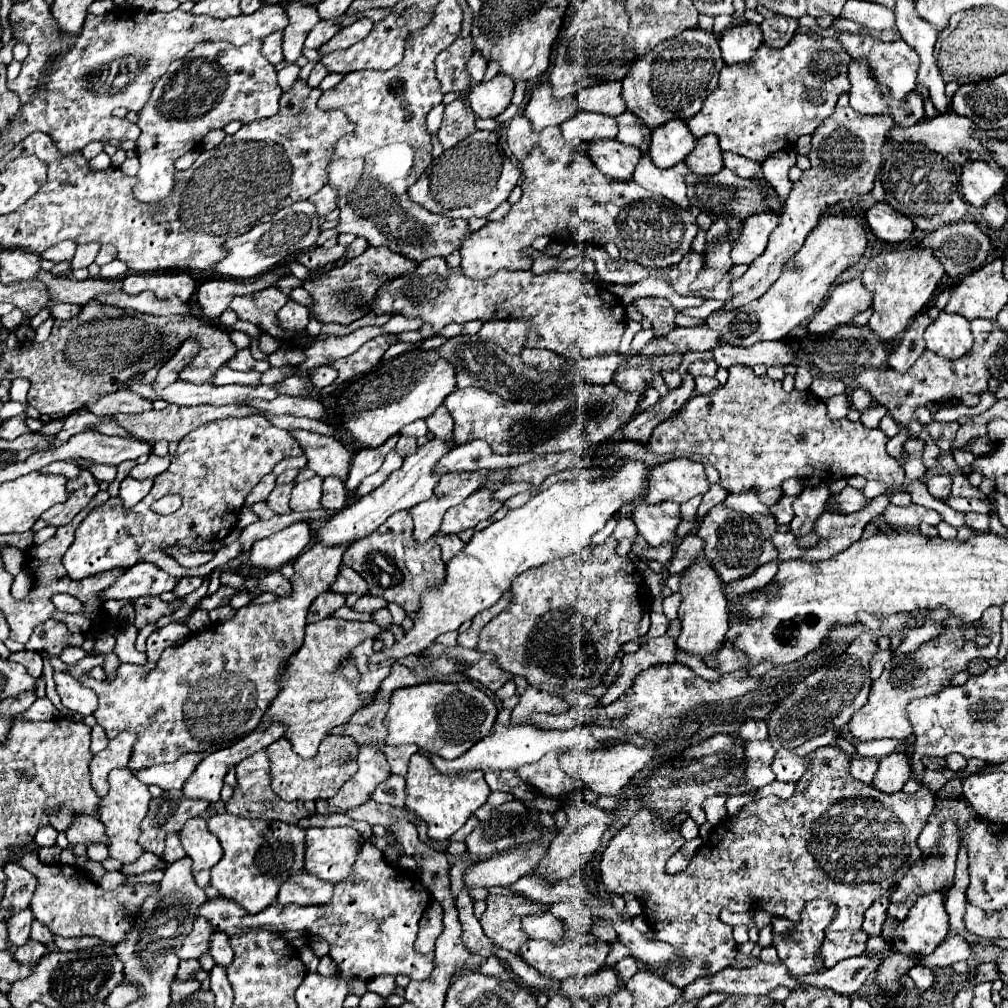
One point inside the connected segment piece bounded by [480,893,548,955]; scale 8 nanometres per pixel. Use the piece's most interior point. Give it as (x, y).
(501, 921)

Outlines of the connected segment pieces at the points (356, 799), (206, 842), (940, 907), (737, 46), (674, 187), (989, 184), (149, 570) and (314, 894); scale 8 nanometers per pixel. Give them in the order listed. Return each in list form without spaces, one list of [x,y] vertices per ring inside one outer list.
[[[360,747],[358,765],[360,765],[358,771],[344,783],[344,789],[340,789],[340,793],[336,793],[330,799],[332,805],[340,809],[362,805],[364,801],[370,799],[370,793],[374,791],[374,787],[390,775],[386,757],[372,747]]]
[[[202,817],[188,819],[184,823],[184,829],[178,833],[178,837],[184,845],[186,855],[194,861],[194,865],[192,865],[194,871],[210,869],[220,861],[220,857],[222,857],[220,841],[216,841],[216,837],[208,831],[206,819],[202,819]]]
[[[928,893],[924,897],[920,897],[908,917],[898,925],[898,931],[896,931],[896,941],[892,943],[892,955],[888,955],[880,967],[878,967],[878,983],[882,987],[886,987],[886,991],[892,995],[896,991],[900,991],[900,983],[898,983],[898,977],[908,973],[910,967],[916,965],[916,955],[930,955],[936,945],[948,935],[950,931],[950,925],[948,925],[948,913],[944,909],[944,897],[940,897],[940,893]]]
[[[736,23],[720,39],[720,49],[726,65],[746,65],[762,45],[762,31],[754,23]]]
[[[642,155],[632,179],[642,185],[644,189],[648,189],[650,193],[658,193],[666,199],[670,199],[672,203],[688,209],[690,201],[686,195],[686,175],[690,173],[688,165],[684,161],[680,161],[678,165],[670,167],[670,169],[658,169],[648,157]]]
[[[970,161],[964,165],[962,171],[962,193],[964,199],[972,205],[982,209],[990,197],[994,197],[1006,181],[1004,169],[992,169],[984,161]]]
[[[138,563],[132,569],[126,569],[112,589],[104,589],[100,593],[102,601],[108,599],[140,599],[140,597],[154,597],[164,591],[172,591],[178,583],[176,577],[164,573],[154,563]]]
[[[302,873],[292,879],[288,879],[280,893],[278,893],[278,903],[280,905],[326,905],[332,899],[332,889],[334,883],[320,881],[312,873]]]

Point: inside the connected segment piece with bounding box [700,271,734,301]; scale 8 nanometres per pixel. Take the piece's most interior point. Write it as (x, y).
(722, 291)

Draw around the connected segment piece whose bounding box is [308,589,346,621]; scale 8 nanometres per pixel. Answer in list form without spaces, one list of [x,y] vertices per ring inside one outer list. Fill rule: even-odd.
[[[332,589],[324,591],[320,597],[316,597],[316,601],[310,605],[308,611],[308,621],[318,621],[322,617],[332,615],[340,605],[344,605],[346,595],[344,593],[332,593]]]

